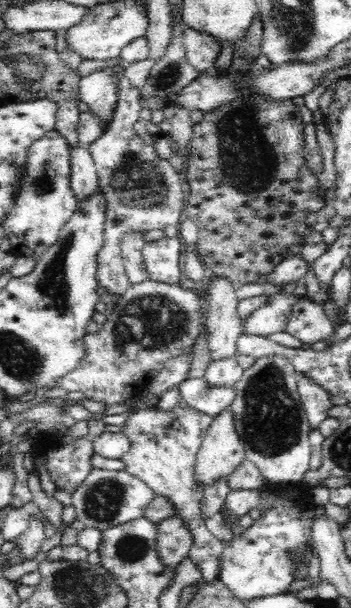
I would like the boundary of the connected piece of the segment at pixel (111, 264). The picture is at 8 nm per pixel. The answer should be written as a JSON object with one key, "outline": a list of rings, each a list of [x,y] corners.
{"outline":[[[112,66],[112,74],[118,80],[118,103],[113,113],[111,122],[107,125],[105,132],[96,141],[93,141],[88,148],[94,159],[99,178],[100,194],[106,200],[106,219],[104,231],[104,244],[98,253],[98,271],[96,281],[100,287],[108,290],[112,296],[122,296],[124,291],[131,286],[122,259],[122,248],[120,243],[122,237],[129,232],[145,234],[152,230],[165,230],[167,227],[181,225],[184,218],[186,195],[182,189],[183,173],[179,173],[166,159],[161,159],[151,145],[148,145],[140,134],[135,132],[134,123],[139,118],[139,113],[144,111],[143,104],[139,98],[139,89],[131,84],[131,81],[124,75],[125,69],[122,66]]]}

